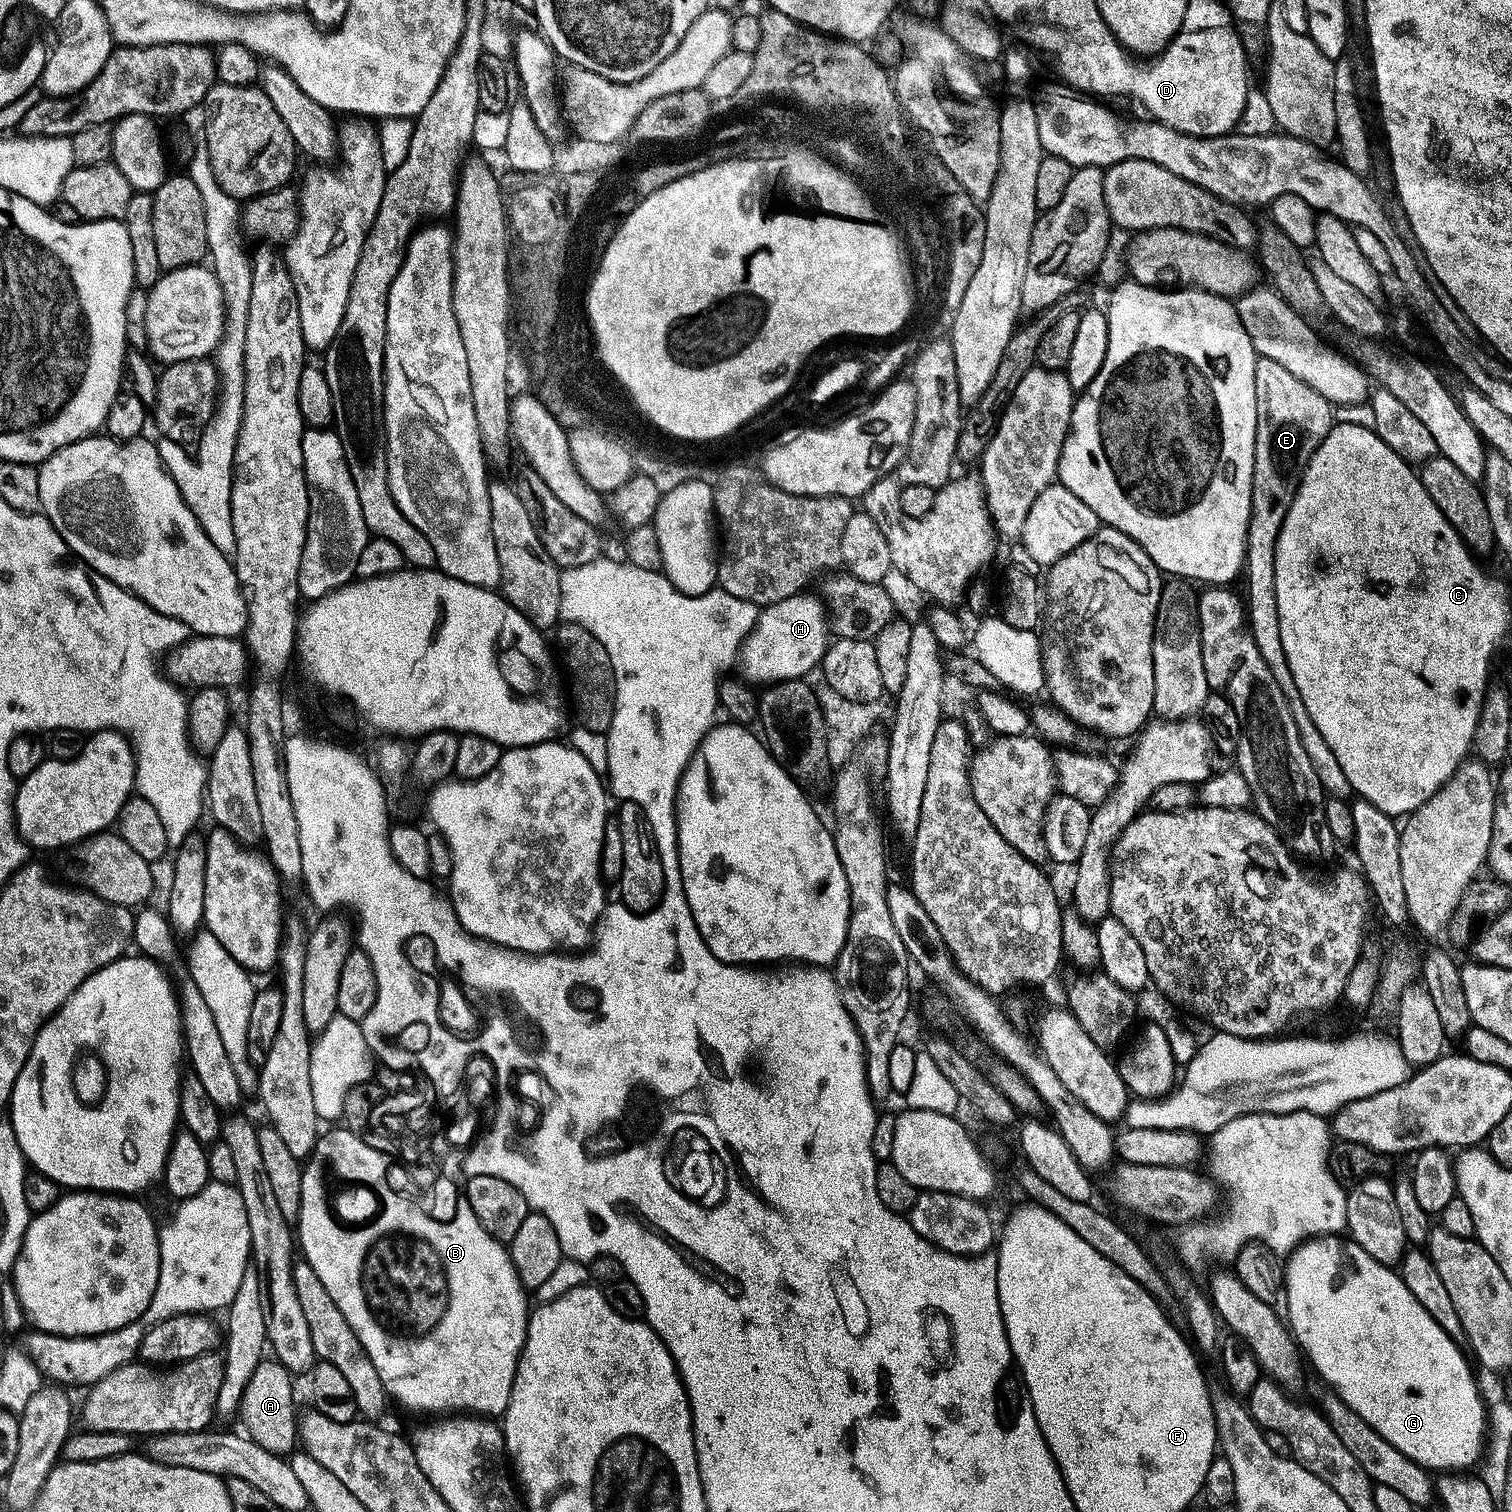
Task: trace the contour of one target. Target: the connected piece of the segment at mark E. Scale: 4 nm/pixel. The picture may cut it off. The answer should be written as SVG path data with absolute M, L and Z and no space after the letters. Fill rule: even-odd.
M1257 359L1256 393L1258 394L1258 434L1256 435L1254 494L1252 495L1252 517L1248 531L1246 561L1248 626L1266 666L1270 666L1270 674L1274 674L1274 682L1278 682L1278 686L1282 686L1282 694L1286 694L1286 702L1294 714L1294 722L1298 726L1302 746L1306 746L1306 754L1310 754L1310 762L1314 762L1315 775L1319 778L1325 793L1332 798L1348 798L1353 795L1350 780L1346 778L1346 772L1339 765L1338 758L1334 758L1334 752L1330 750L1330 746L1326 746L1326 738L1322 738L1322 730L1314 726L1314 718L1310 718L1310 710L1306 710L1306 702L1302 702L1302 694L1298 694L1298 682L1294 682L1294 674L1290 674L1290 662L1286 662L1286 646L1282 646L1282 622L1278 619L1278 566L1276 565L1278 538L1282 534L1286 514L1290 514L1290 506L1294 506L1294 498L1298 494L1300 484L1304 481L1304 472L1308 468L1308 463L1333 430L1334 405L1326 398L1322 398L1318 390L1310 390L1306 382L1294 378L1290 370L1270 360Z

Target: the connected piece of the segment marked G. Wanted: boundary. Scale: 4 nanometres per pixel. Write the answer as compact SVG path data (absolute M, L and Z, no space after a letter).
M1317 1236L1305 1240L1287 1258L1284 1296L1286 1304L1288 1300L1286 1323L1307 1363L1309 1360L1332 1387L1329 1389L1390 1446L1433 1474L1460 1474L1481 1463L1489 1413L1480 1397L1473 1365L1465 1349L1414 1298L1399 1271L1379 1264L1351 1238Z

